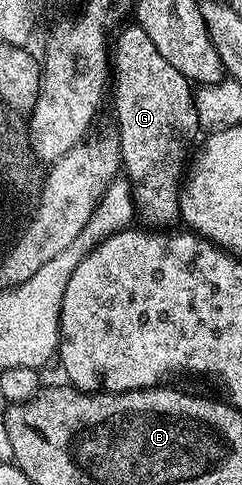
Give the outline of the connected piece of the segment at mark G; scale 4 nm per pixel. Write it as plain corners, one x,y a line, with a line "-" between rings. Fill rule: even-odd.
138,25
132,27
124,27
120,31
120,36
114,39
114,50
110,55
110,63
114,68
114,85
116,81
116,123
118,134
120,136
120,161
122,164
123,174
129,183
132,184
132,197
136,201
136,215
141,224
147,225
152,229
168,229
173,226
172,222
180,219
180,192
182,190
182,180
186,175
186,164
190,159
190,151
188,155
188,146
192,143
196,131
201,130
200,118
196,112
196,96
194,94
193,84
182,73
178,73
178,69
174,69
174,65
170,65
170,61
166,61
166,57
162,57
162,53
158,53
158,48
154,46
154,41
150,41
150,37
146,37
146,33

